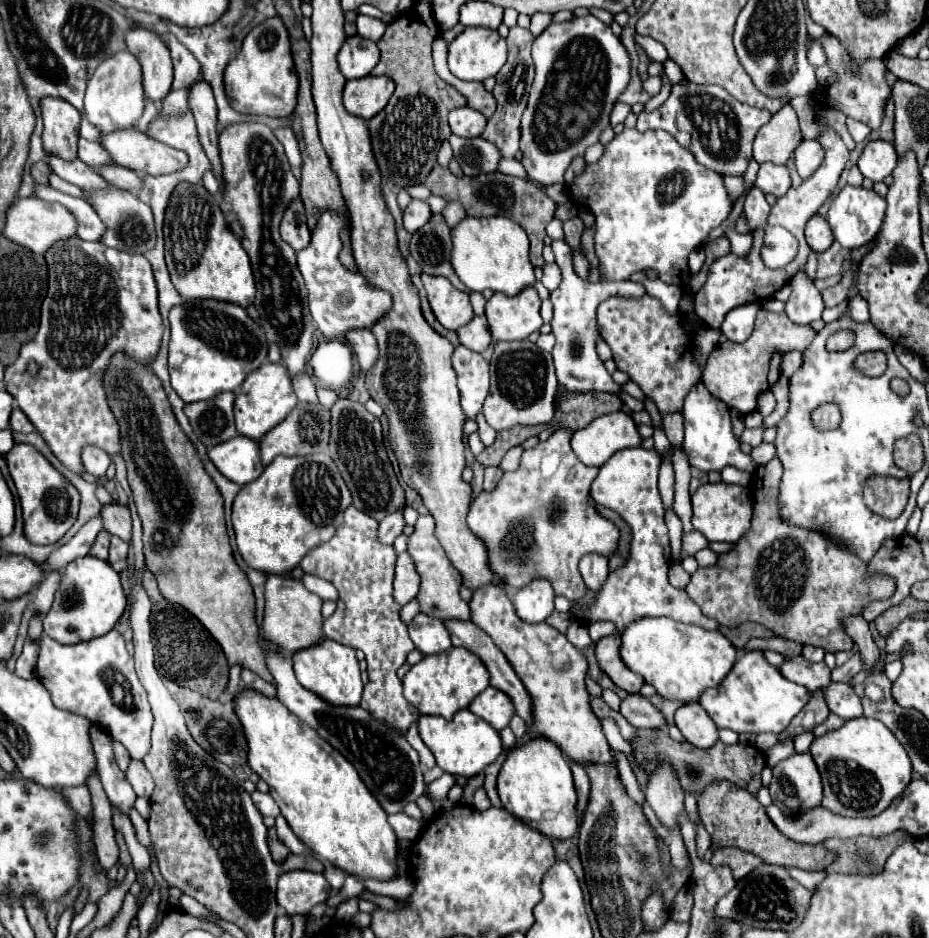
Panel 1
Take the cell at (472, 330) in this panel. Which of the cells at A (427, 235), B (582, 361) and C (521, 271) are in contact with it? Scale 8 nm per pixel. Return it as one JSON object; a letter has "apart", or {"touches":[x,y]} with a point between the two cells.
{"A":"apart","B":"apart","C":"apart"}

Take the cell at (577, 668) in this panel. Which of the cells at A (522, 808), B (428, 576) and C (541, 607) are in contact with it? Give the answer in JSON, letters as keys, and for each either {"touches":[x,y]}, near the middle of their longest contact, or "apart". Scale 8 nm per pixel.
{"A":{"touches":[557,747]},"B":{"touches":[469,609]},"C":{"touches":[519,616]}}

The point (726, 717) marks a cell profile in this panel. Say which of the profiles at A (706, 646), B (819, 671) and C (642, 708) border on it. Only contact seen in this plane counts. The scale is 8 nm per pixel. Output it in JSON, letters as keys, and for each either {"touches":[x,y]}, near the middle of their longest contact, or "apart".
{"A":{"touches":[720,683]},"B":{"touches":[793,681]},"C":"apart"}

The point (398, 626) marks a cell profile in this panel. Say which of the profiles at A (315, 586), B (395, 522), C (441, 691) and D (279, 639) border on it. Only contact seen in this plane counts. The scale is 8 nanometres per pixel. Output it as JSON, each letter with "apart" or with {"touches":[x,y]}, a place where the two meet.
{"A":{"touches":[327,581]},"B":{"touches":[378,537]},"C":{"touches":[407,699]},"D":{"touches":[323,630]}}

